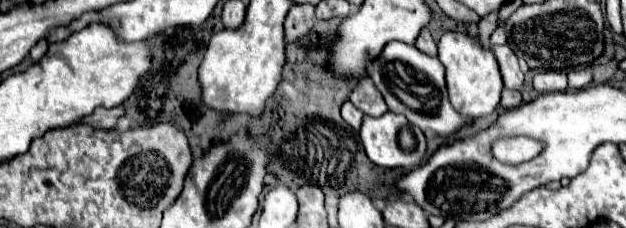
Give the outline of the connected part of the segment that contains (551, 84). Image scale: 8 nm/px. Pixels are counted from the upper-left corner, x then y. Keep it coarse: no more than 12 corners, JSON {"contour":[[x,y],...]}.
{"contour":[[543,71],[533,77],[539,93],[567,91],[563,71]]}

